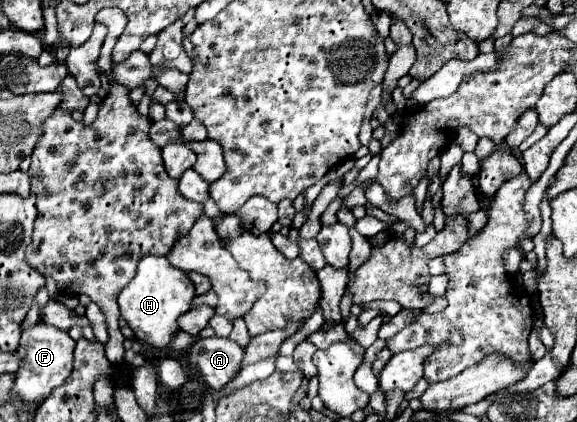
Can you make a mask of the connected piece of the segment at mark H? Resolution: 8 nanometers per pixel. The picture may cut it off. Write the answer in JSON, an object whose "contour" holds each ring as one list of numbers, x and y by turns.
{"contour":[[144,256,138,264,134,280,118,296,120,312,134,336,154,348,168,348,174,336,180,332,178,318,192,308,194,284,186,272,174,268,164,256]]}

